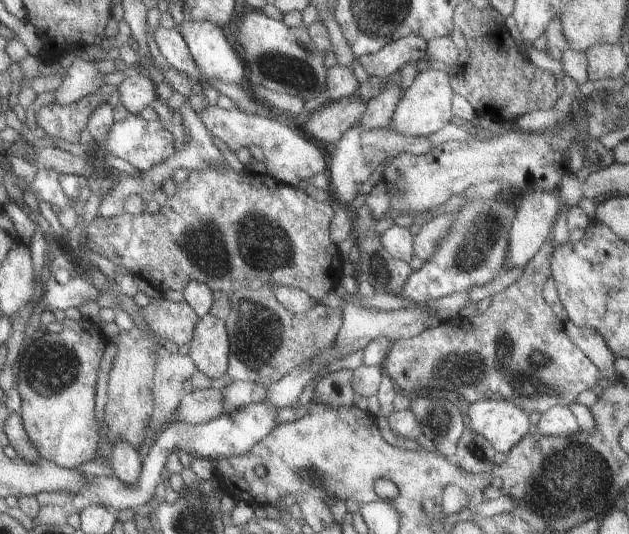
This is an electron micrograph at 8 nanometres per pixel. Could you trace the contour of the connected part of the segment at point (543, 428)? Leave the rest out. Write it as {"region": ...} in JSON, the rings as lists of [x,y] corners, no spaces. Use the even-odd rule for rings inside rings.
{"region":[[[554,406],[542,412],[536,429],[537,433],[543,436],[562,438],[582,431],[570,406]]]}

